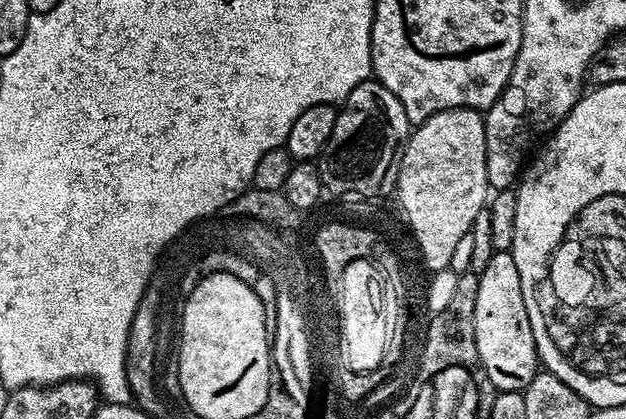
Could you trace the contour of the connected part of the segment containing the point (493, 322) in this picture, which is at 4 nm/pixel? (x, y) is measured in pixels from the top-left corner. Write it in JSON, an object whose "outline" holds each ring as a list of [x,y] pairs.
{"outline":[[[495,251],[486,265],[486,270],[479,274],[477,301],[474,305],[474,338],[477,342],[479,367],[490,378],[498,392],[521,392],[531,382],[538,371],[538,357],[534,330],[530,330],[530,314],[526,314],[526,302],[522,298],[522,282],[518,278],[518,266],[514,266],[511,252]]]}

